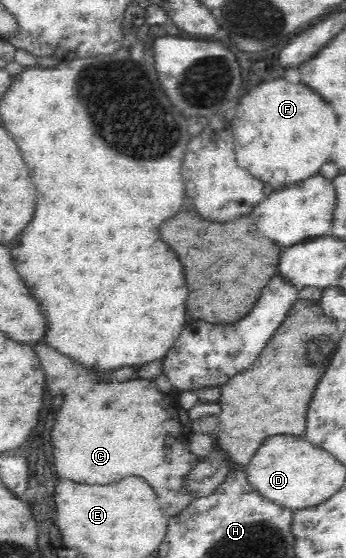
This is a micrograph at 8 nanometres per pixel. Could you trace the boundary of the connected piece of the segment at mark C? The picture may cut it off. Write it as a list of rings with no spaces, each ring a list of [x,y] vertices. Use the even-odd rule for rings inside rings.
[[[127,380],[109,384],[100,382],[97,385],[91,381],[81,387],[81,393],[69,393],[57,411],[51,433],[51,453],[56,475],[91,485],[109,485],[111,481],[119,481],[125,475],[141,475],[157,492],[165,519],[169,522],[181,515],[191,503],[187,493],[183,492],[183,479],[198,460],[189,450],[185,450],[187,444],[183,442],[180,424],[165,425],[165,421],[173,417],[171,413],[165,413],[171,405],[159,405],[165,396],[157,390],[153,380]]]

